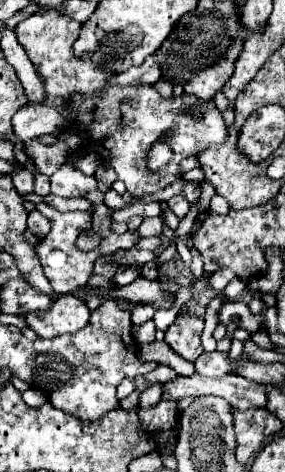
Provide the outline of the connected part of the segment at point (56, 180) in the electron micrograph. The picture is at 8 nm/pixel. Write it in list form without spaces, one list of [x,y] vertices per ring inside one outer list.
[[[65,164],[51,176],[51,192],[55,196],[84,196],[87,192],[97,189],[97,181],[94,176],[87,176],[73,168],[71,164]]]

